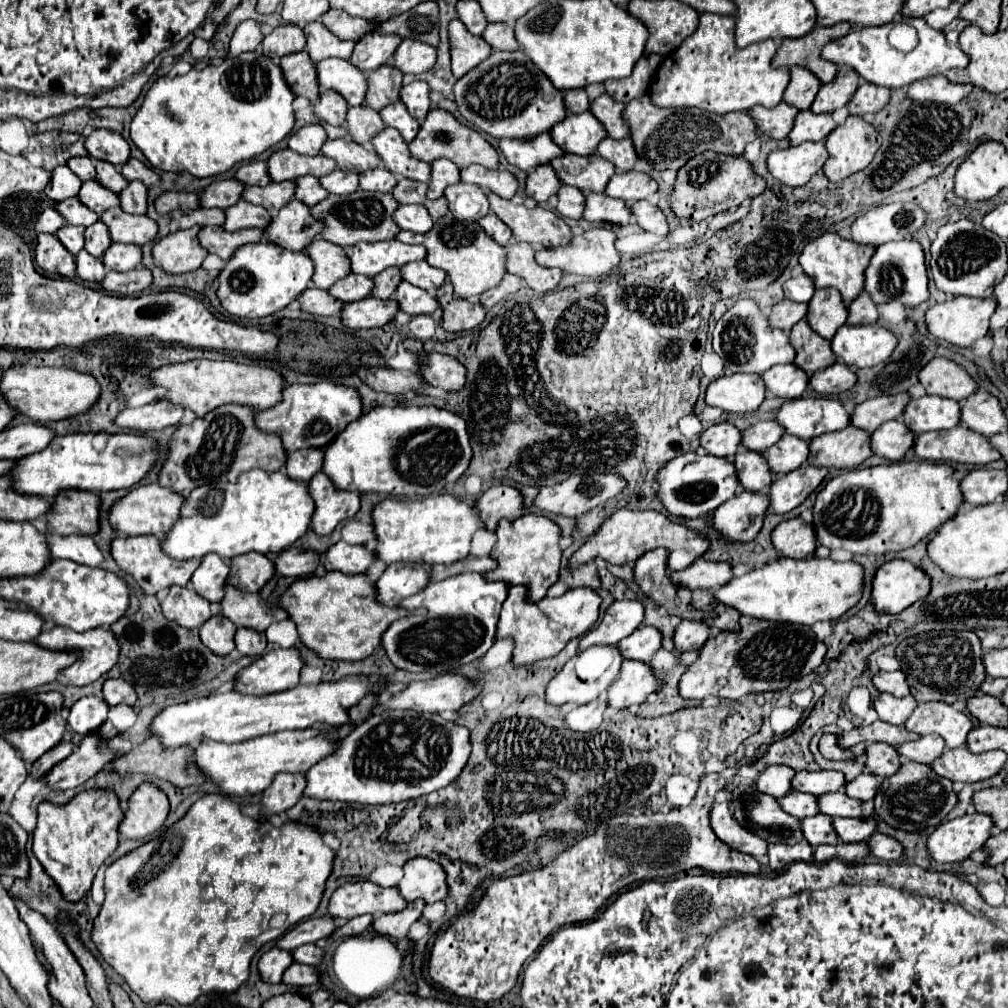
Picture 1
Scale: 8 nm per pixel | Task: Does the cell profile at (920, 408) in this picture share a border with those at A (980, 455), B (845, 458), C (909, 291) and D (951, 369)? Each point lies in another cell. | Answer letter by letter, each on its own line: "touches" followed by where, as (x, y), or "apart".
A: touches (938, 430)
B: apart
C: apart
D: touches (945, 398)

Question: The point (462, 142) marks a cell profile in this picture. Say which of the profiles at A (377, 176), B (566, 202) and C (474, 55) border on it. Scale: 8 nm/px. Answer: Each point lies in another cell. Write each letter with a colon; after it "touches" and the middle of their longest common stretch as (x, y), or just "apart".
A: apart
B: apart
C: apart

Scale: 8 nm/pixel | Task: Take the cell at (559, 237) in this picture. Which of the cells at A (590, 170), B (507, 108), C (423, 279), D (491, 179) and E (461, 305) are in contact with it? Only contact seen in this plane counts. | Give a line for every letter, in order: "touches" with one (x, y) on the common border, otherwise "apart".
A: apart
B: apart
C: apart
D: touches (498, 195)
E: apart

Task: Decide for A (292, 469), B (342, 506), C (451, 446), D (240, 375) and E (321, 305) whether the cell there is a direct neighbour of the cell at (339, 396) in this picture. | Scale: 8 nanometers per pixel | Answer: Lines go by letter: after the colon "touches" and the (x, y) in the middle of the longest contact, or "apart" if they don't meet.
A: touches (305, 448)
B: apart
C: touches (342, 430)
D: touches (275, 404)
E: apart

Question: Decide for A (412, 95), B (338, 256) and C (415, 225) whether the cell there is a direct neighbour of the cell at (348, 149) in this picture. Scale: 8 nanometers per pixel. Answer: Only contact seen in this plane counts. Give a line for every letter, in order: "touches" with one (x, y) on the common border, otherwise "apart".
A: apart
B: apart
C: apart

